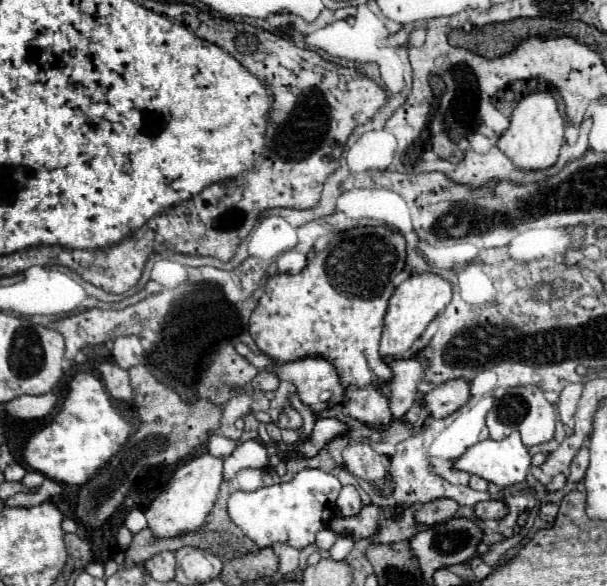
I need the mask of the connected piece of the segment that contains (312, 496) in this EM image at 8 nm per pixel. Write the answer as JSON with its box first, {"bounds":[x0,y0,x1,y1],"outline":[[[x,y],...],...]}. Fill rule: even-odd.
{"bounds":[229,468,341,548],"outline":[[[305,468],[297,472],[289,482],[259,488],[255,492],[235,492],[229,498],[229,516],[259,548],[273,546],[275,542],[305,548],[307,544],[315,542],[315,534],[325,528],[323,520],[333,516],[339,490],[341,482],[331,472]]]}

